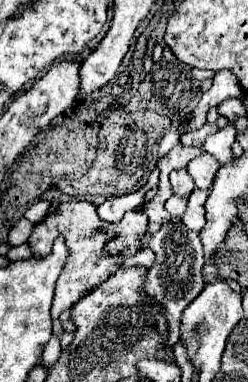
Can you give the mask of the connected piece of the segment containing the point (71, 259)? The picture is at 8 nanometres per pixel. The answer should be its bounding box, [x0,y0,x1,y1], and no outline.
[28,200,148,320]

